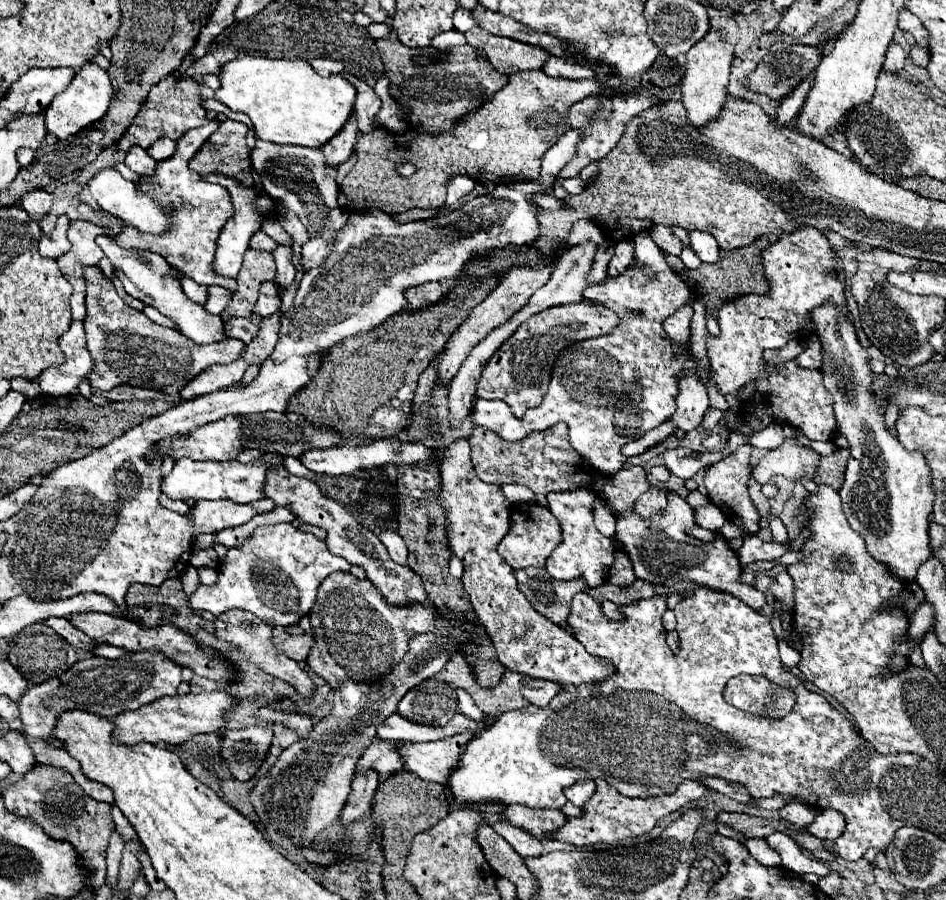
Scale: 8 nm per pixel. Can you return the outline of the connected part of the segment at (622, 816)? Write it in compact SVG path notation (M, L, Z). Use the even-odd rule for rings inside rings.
M596 779L596 793L594 797L584 805L584 815L580 819L568 819L568 823L554 833L554 839L574 843L574 845L594 845L594 843L616 843L622 839L632 839L644 833L650 833L656 821L668 813L674 813L682 809L684 805L690 805L698 801L704 793L706 787L698 781L682 781L678 785L678 791L672 795L662 795L656 799L630 799L618 793L612 785L608 785L602 779Z

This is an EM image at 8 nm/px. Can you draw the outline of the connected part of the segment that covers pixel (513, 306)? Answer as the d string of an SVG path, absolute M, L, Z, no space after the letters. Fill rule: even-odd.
M542 263L540 267L534 267L534 269L532 269L532 267L514 267L512 271L508 271L508 273L500 279L500 285L498 285L494 291L490 291L488 297L486 297L480 305L476 305L476 307L472 309L472 313L468 315L468 319L466 319L466 321L456 329L456 333L448 339L446 349L444 349L442 357L440 357L438 375L440 375L440 381L442 381L444 387L448 387L450 379L456 375L456 371L460 369L462 361L464 361L466 355L472 351L472 347L474 347L476 343L480 343L494 327L502 325L502 323L504 323L512 313L516 313L522 305L526 305L526 301L534 295L534 291L540 289L540 287L550 279L550 273L552 273L552 269L550 269L546 263Z

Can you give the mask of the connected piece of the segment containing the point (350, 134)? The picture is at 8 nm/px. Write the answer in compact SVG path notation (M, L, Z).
M354 111L350 115L350 121L346 121L346 129L342 133L336 133L322 147L322 153L324 153L328 165L338 167L340 163L344 163L350 157L350 153L354 149L354 143L356 143L356 133L358 133L358 127L356 127L356 111Z

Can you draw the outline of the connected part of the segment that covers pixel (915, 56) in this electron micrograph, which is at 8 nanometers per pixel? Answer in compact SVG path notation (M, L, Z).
M912 47L912 51L910 51L910 59L916 63L916 65L920 65L920 67L926 67L928 65L928 61L930 61L930 57L928 57L928 49L922 49L922 47Z

